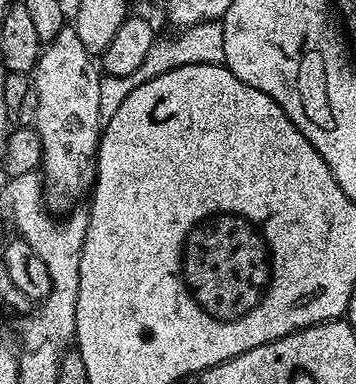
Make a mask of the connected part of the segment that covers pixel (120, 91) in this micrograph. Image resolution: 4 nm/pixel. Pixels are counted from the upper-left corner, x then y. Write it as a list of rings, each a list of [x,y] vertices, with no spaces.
[[[203,21],[197,25],[192,25],[189,29],[181,29],[175,35],[177,37],[161,36],[153,43],[150,52],[146,54],[146,59],[142,59],[142,67],[138,67],[138,71],[130,71],[130,75],[122,75],[121,77],[105,76],[101,80],[98,91],[98,111],[101,122],[114,119],[118,107],[122,107],[122,99],[126,99],[126,95],[130,95],[130,91],[134,91],[134,87],[154,79],[166,71],[187,65],[224,64],[226,35],[224,34],[224,26],[220,21]]]

